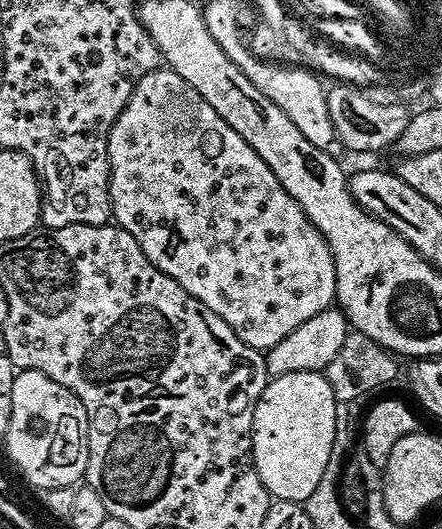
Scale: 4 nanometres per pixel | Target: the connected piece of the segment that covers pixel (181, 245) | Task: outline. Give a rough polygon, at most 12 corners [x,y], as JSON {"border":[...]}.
{"border":[[176,71],[109,137],[153,266],[272,351],[337,303],[327,239]]}

